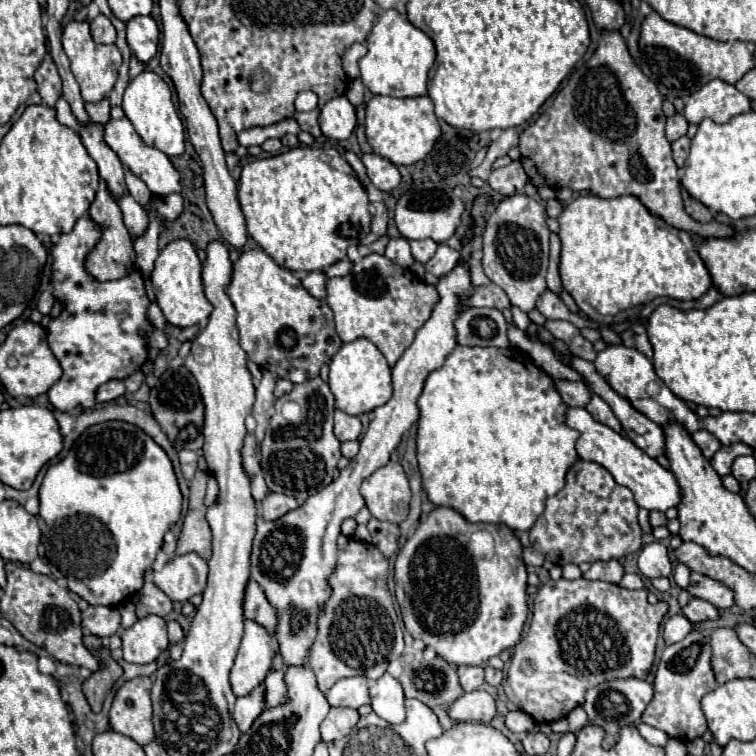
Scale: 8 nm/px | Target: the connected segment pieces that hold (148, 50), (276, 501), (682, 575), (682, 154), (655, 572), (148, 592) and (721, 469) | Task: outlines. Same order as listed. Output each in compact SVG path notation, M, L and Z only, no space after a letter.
M137 16L127 22L127 44L133 56L147 64L157 54L159 28L151 16Z
M269 494L263 502L261 502L261 514L265 520L277 520L281 516L285 516L289 510L295 510L299 504L293 496L285 496L285 494Z
M679 564L677 568L675 568L675 574L673 574L673 578L675 578L675 582L677 582L677 586L679 588L687 588L687 584L689 584L689 568L685 566L685 564Z
M681 136L679 140L675 140L671 146L673 146L673 160L675 160L675 164L681 168L683 166L683 162L685 162L685 158L687 158L687 154L689 154L689 144L691 144L691 140L687 138L687 136Z
M659 542L643 546L639 554L639 570L649 580L659 576L671 576L671 562L667 548Z
M145 580L139 594L141 598L137 602L137 618L145 618L149 614L157 614L165 618L173 610L171 600L161 590L157 590L157 586L153 586L151 580Z
M729 444L729 446L721 446L715 456L711 458L711 466L719 476L727 476L731 474L731 464L737 456L741 454L753 454L755 450L745 446L745 444Z

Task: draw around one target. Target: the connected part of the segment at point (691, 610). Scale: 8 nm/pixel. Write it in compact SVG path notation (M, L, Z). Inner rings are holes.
M691 598L691 602L683 608L683 614L693 622L693 624L697 624L697 622L707 622L707 620L719 620L719 610L713 606L713 604L709 604L709 602L705 602L705 600L699 600L699 598Z

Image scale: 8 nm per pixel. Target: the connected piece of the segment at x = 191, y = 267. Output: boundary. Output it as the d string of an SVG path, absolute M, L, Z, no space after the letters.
M183 238L173 240L161 250L159 258L155 260L155 270L151 274L151 284L153 284L157 304L163 312L163 316L165 316L165 320L171 326L187 328L187 326L195 326L201 320L209 318L213 306L203 294L201 262L199 262L197 252L195 252L195 248L189 240L183 240Z

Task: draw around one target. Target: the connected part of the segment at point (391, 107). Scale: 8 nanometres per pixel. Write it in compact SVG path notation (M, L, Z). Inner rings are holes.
M373 96L367 104L365 134L373 152L381 158L387 158L395 166L409 166L423 160L437 142L441 128L437 116L433 114L433 102L429 96L417 98L391 98L391 96Z

